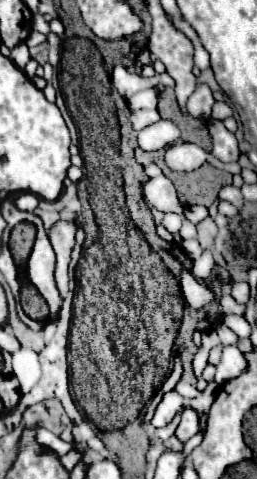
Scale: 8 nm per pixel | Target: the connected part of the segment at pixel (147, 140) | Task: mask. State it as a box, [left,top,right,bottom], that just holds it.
[138,120,176,150]

